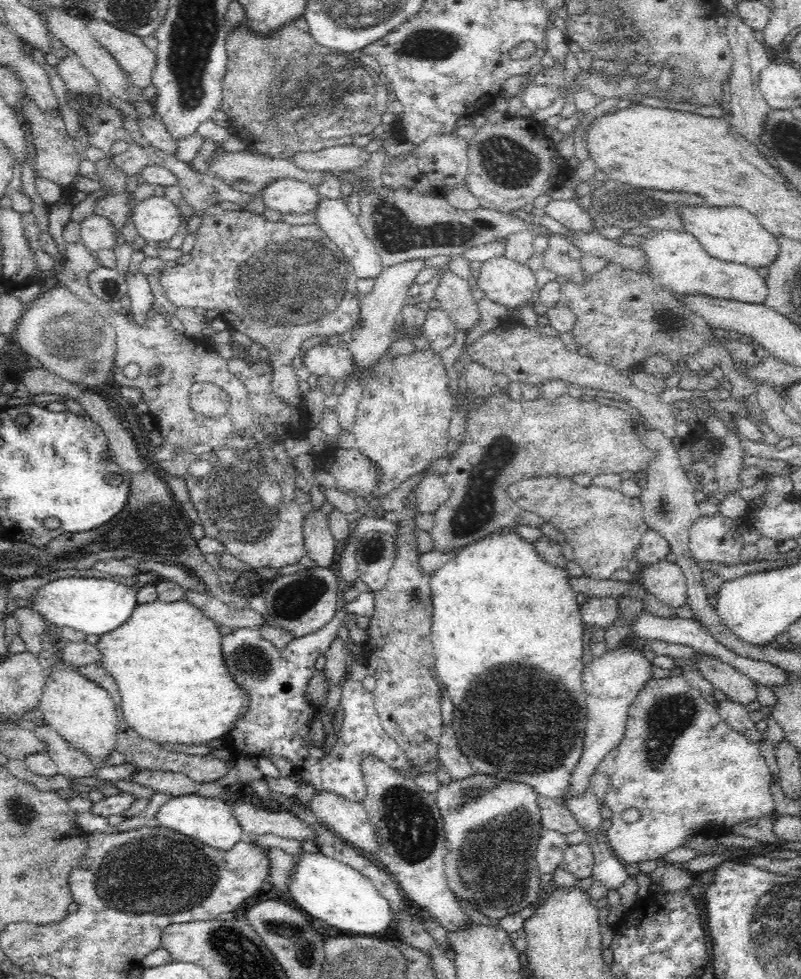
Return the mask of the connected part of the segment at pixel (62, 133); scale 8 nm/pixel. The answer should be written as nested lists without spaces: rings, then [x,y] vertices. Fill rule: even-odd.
[[[27,96],[22,98],[19,107],[27,120],[30,134],[32,134],[34,160],[36,161],[35,172],[42,178],[55,182],[60,188],[66,188],[66,198],[70,200],[75,192],[70,184],[76,180],[76,176],[79,174],[82,155],[78,155],[77,150],[73,147],[73,141],[66,131],[62,113],[59,110],[48,113]]]

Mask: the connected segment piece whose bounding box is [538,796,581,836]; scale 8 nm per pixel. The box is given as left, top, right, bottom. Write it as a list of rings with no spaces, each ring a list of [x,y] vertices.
[[[538,798],[538,807],[540,807],[540,823],[544,830],[560,832],[565,836],[570,832],[579,832],[580,824],[572,815],[572,812],[565,810],[565,806],[560,806],[554,800]]]

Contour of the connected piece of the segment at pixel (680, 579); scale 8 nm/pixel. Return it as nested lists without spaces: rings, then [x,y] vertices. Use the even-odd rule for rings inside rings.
[[[659,560],[643,570],[642,586],[660,602],[673,606],[686,606],[688,602],[687,579],[676,562]]]

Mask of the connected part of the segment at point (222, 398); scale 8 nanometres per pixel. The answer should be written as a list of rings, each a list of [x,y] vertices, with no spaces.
[[[197,382],[191,386],[191,407],[204,418],[217,419],[232,408],[229,394],[211,382]]]

